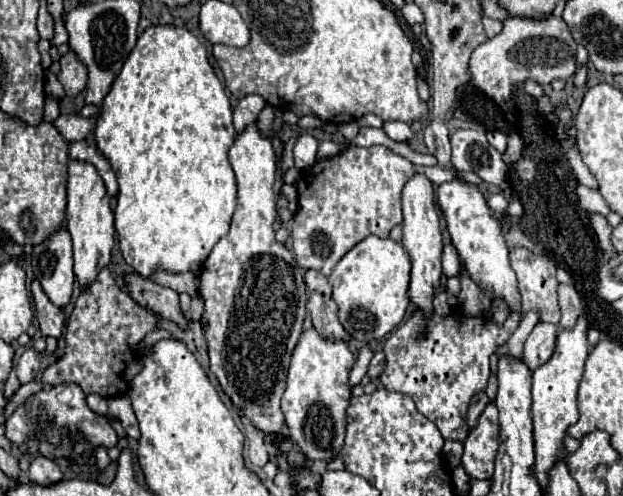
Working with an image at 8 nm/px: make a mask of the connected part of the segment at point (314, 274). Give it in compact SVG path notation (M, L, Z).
M311 269L305 273L305 283L307 283L309 291L319 291L319 293L323 293L329 285L325 275L321 275L319 271L311 271Z

